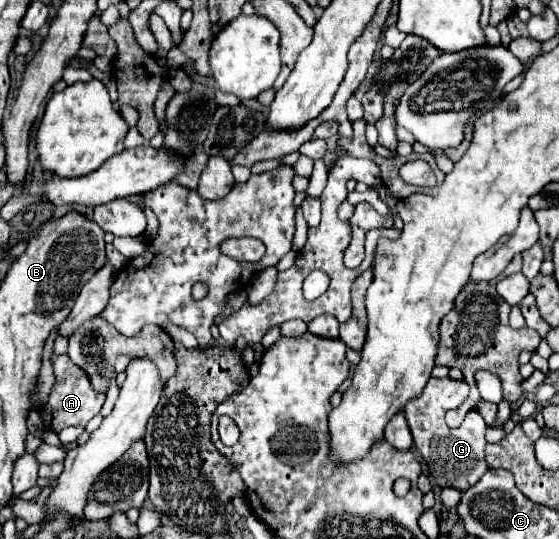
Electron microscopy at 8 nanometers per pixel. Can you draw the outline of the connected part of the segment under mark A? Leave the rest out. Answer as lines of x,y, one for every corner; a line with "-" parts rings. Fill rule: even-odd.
53,353
51,363
55,369
55,385
53,385
45,405
41,407
43,427
53,433
59,433
61,429
71,427
71,425
85,427
89,423
89,419
93,419
101,411
103,401
105,401
105,393
93,391
93,385
89,383
89,377
85,375
85,371
81,371
81,367
77,367
67,355

